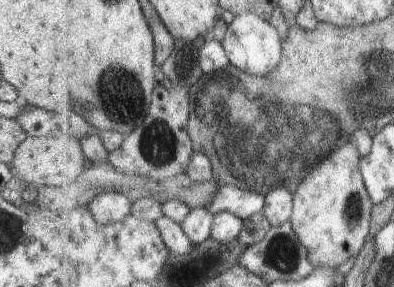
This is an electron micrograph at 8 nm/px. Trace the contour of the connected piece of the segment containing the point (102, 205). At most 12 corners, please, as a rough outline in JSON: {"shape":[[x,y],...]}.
{"shape":[[104,192],[87,203],[99,222],[121,222],[133,213],[125,193]]}

